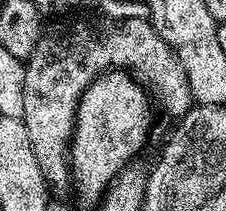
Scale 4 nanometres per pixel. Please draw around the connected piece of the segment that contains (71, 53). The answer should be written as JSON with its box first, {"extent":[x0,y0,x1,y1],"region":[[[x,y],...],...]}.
{"extent":[23,19,194,186],"region":[[[98,19],[73,20],[58,28],[46,27],[35,50],[24,61],[23,119],[27,134],[31,134],[35,158],[39,158],[39,170],[43,170],[45,182],[50,186],[70,183],[69,141],[73,138],[77,107],[85,88],[91,86],[95,77],[110,70],[131,70],[136,79],[147,82],[156,107],[170,112],[173,118],[184,116],[194,103],[179,58],[171,46],[159,38],[148,19]]]}

